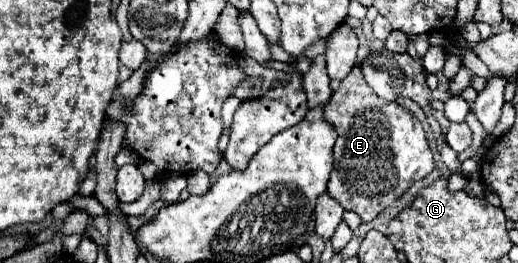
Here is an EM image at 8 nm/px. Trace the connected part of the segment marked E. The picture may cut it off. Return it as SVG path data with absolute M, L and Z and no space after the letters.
M355 65L353 71L341 81L341 87L333 93L329 105L323 109L323 119L337 131L335 165L327 193L335 201L339 201L343 209L355 211L361 221L371 221L373 217L377 217L383 209L393 205L415 181L429 175L435 167L433 153L429 149L423 127L417 123L417 119L409 113L407 107L373 93L373 89L365 81L361 65Z

